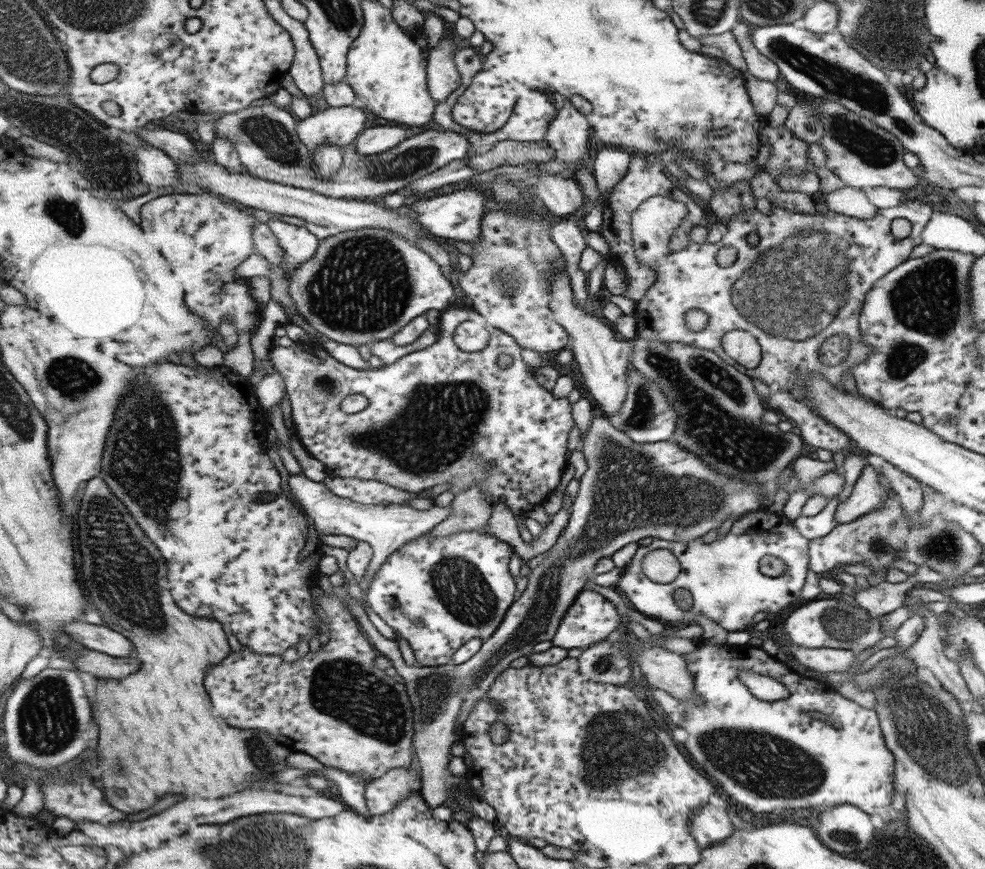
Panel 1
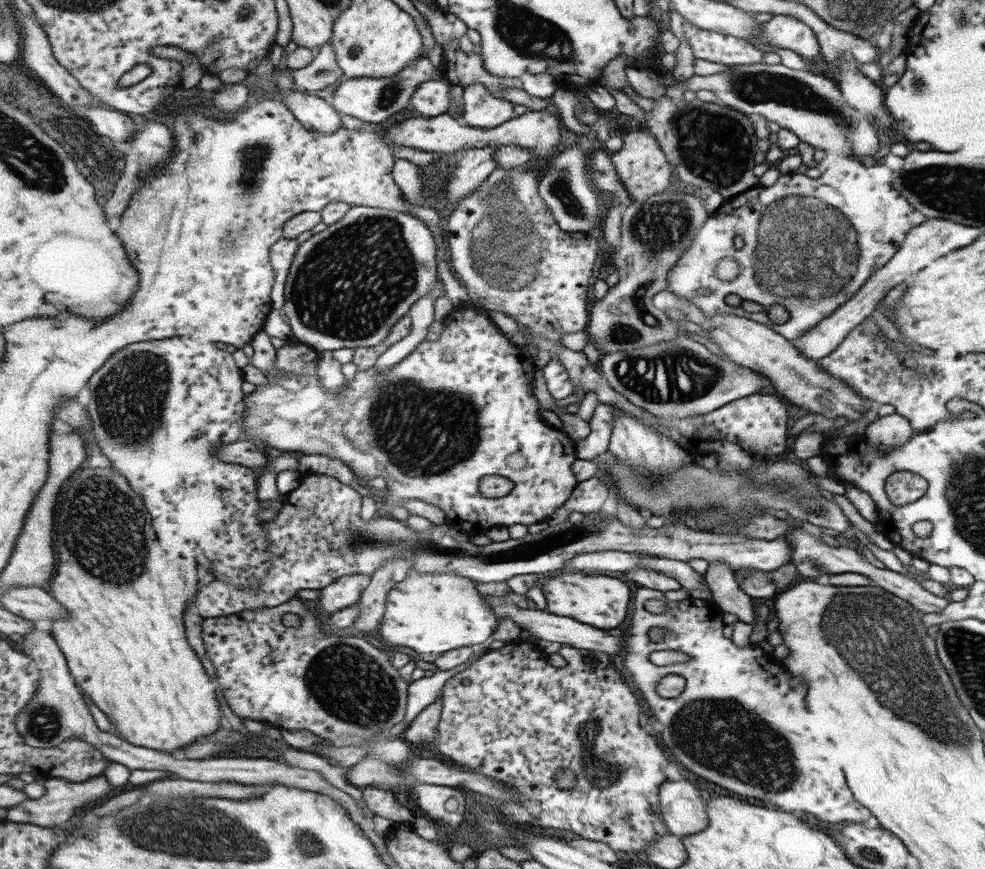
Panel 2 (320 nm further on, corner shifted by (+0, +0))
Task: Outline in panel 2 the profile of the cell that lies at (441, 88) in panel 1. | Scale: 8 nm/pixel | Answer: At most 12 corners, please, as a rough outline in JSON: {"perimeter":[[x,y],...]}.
{"perimeter":[[451,82],[421,84],[411,105],[425,117],[449,112]]}

